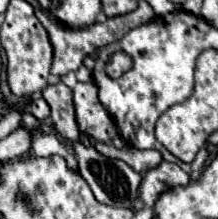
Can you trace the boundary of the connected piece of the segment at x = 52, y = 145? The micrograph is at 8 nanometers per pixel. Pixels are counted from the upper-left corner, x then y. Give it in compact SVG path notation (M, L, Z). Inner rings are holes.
M35 131L33 137L31 137L31 149L35 155L39 157L49 157L49 155L61 155L67 159L69 167L77 171L77 161L75 157L71 155L69 149L63 147L63 143L59 143L59 139L53 135L53 133L41 133L41 131Z

